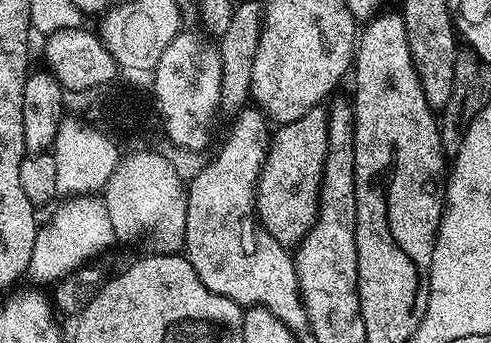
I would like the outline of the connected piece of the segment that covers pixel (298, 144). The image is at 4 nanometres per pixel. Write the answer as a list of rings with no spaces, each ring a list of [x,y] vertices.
[[[325,107],[308,110],[304,118],[281,125],[273,133],[270,153],[258,179],[256,211],[263,226],[285,248],[293,249],[312,230],[318,217],[318,196],[322,193],[322,175],[326,155],[330,153],[332,127]]]

